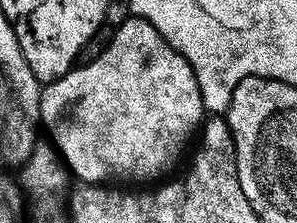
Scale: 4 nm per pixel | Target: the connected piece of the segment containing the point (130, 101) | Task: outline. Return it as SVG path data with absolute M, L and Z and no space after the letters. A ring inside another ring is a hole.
M128 18L111 33L111 41L96 60L89 61L84 68L72 67L60 80L42 89L39 98L41 124L47 127L50 143L66 171L70 175L72 172L84 185L123 182L119 180L155 182L168 175L167 167L200 131L205 119L201 90L189 62L173 50L147 20Z

